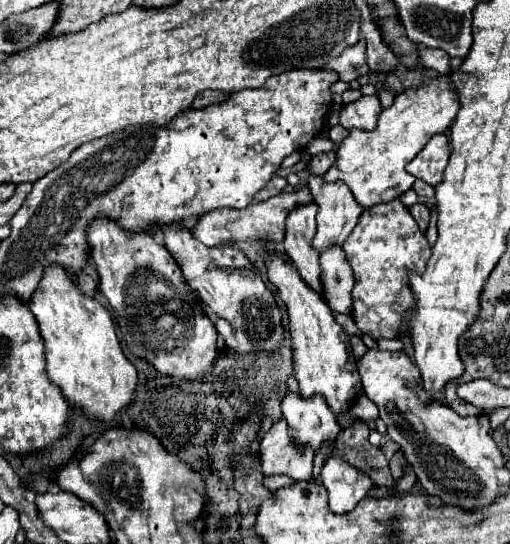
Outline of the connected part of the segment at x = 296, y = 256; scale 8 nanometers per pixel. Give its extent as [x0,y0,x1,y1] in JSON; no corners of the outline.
[283,203,319,293]

